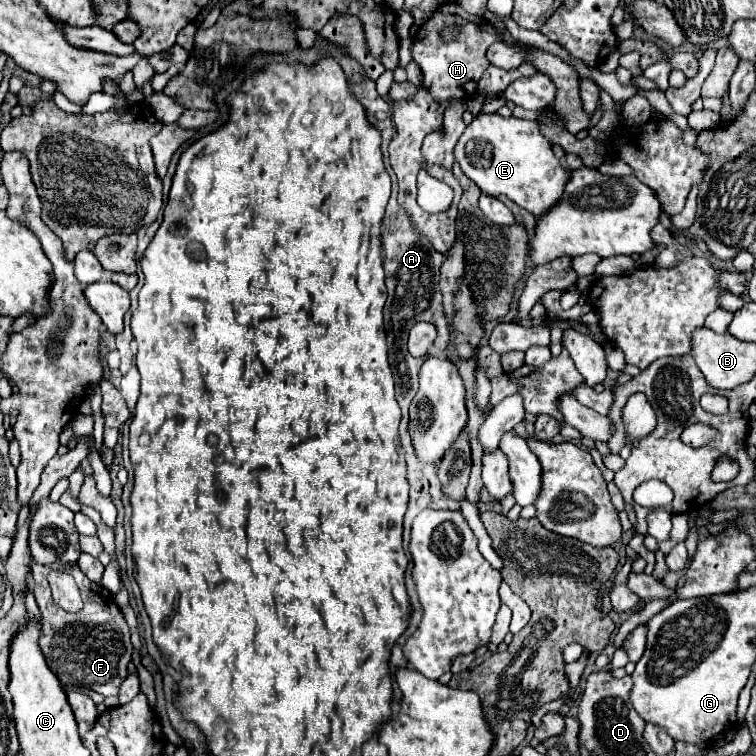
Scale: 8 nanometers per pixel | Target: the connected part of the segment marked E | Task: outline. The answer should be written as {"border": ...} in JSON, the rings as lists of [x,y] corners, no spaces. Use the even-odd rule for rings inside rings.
{"border":[[[481,114],[473,118],[473,122],[459,138],[455,146],[455,160],[459,162],[465,176],[471,178],[483,192],[479,198],[479,208],[491,222],[499,226],[511,226],[515,224],[515,218],[503,202],[487,194],[505,194],[517,206],[539,218],[561,200],[563,188],[569,182],[569,172],[553,156],[551,144],[541,134],[537,120]]]}

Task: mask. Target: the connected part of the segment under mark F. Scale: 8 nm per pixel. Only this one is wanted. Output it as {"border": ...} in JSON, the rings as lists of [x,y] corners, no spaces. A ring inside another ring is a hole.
{"border":[[[31,562],[31,578],[33,578],[33,594],[39,604],[43,616],[43,634],[39,640],[41,652],[45,662],[49,664],[51,672],[59,678],[63,686],[71,688],[89,688],[103,696],[117,696],[119,686],[125,680],[127,664],[131,662],[131,640],[129,640],[129,626],[113,600],[113,594],[103,588],[101,584],[91,582],[77,564],[71,566],[71,574],[81,590],[83,608],[81,612],[65,612],[59,608],[49,590],[47,576],[51,568]]]}

